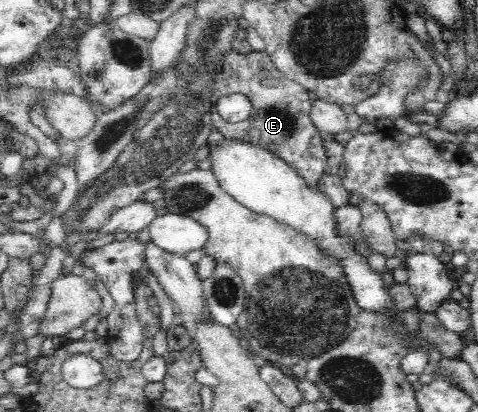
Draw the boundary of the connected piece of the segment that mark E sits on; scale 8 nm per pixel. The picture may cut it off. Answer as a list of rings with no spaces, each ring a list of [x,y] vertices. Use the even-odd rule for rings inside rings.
[[[234,49],[222,59],[222,73],[211,87],[212,103],[220,97],[240,93],[250,98],[253,105],[252,115],[238,123],[226,121],[217,109],[213,109],[211,118],[216,131],[220,131],[226,140],[241,141],[273,153],[292,167],[308,188],[314,190],[319,186],[327,168],[328,153],[324,149],[322,134],[311,120],[314,105],[311,92],[299,83],[286,79],[265,52],[240,55]]]

